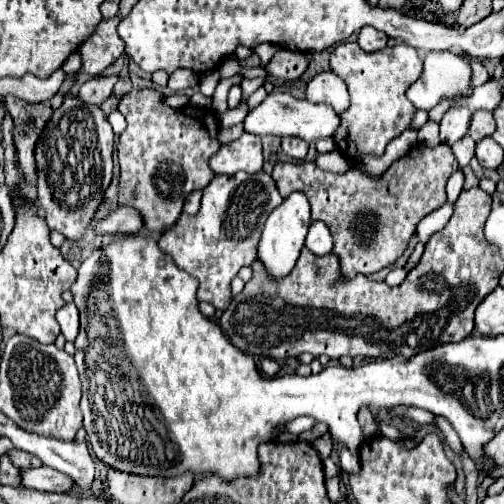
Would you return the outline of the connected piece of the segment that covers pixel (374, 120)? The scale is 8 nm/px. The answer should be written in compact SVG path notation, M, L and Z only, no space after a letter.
M342 42L330 54L330 70L346 82L350 94L350 106L338 114L340 122L346 126L346 138L340 130L334 136L338 150L348 160L356 160L356 156L364 156L364 152L382 156L386 144L404 132L416 114L412 102L406 98L406 90L422 72L418 52L408 44L396 44L368 54L356 42Z

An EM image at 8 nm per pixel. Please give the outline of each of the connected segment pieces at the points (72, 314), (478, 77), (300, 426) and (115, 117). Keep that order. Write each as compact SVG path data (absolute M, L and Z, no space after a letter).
M66 304L64 308L60 308L58 314L56 314L56 318L58 318L58 324L62 328L64 338L70 340L70 342L74 342L74 338L78 336L78 328L80 328L76 304Z
M470 60L470 68L472 68L472 88L488 82L488 72L486 72L486 68L480 62Z
M296 418L290 426L288 426L288 432L292 432L292 434L302 434L302 432L310 432L310 430L314 430L314 426L316 426L316 420L312 420L312 418Z
M114 110L114 112L108 114L108 122L110 122L110 126L112 126L112 130L114 130L116 136L120 136L124 132L124 128L126 128L126 120L124 120L124 116L120 116L118 110Z

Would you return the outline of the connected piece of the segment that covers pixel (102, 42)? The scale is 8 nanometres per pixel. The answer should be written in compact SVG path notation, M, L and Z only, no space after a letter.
M120 14L102 20L94 30L94 34L80 46L82 70L88 72L90 76L102 74L102 70L110 66L124 52L124 40L120 40L116 32L118 24L120 24Z

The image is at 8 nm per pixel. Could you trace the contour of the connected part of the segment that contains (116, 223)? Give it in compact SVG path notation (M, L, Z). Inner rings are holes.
M120 206L114 214L110 214L104 222L96 224L96 234L114 234L114 232L140 232L144 228L144 222L140 220L140 214L136 208Z

